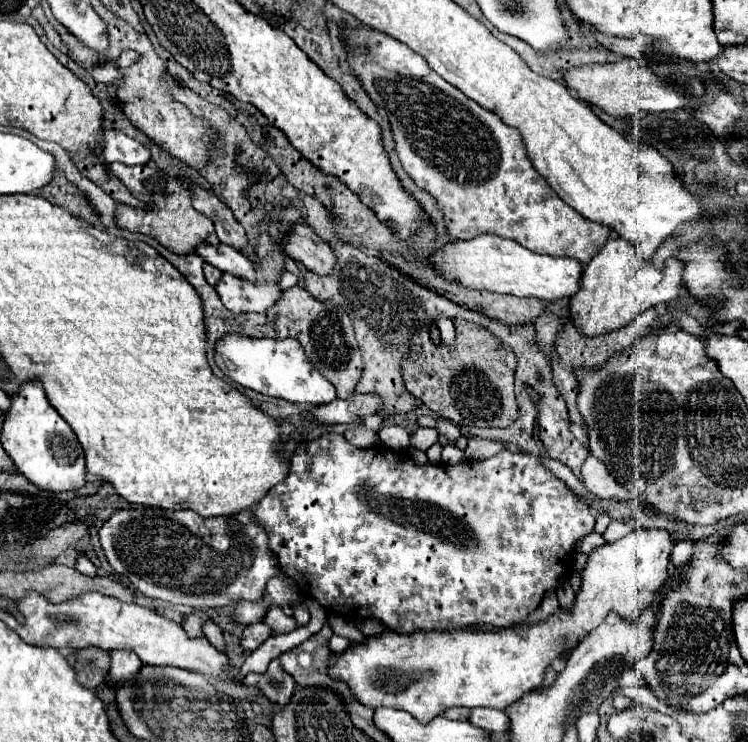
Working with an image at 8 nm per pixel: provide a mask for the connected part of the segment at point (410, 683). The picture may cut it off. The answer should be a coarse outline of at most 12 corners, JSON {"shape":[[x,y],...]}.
{"shape":[[674,538],[590,552],[570,612],[370,636],[334,658],[370,708],[508,708],[608,612],[634,622]]}

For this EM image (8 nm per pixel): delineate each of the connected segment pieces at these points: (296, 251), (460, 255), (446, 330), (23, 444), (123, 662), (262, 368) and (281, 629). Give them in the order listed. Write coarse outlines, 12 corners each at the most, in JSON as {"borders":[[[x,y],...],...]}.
{"borders":[[[292,226],[282,250],[316,274],[334,268],[330,244]],[[492,234],[432,254],[468,288],[572,298],[582,264]],[[438,318],[442,342],[452,346],[454,324],[448,318]],[[22,384],[2,446],[36,488],[78,492],[84,450],[44,398]],[[128,650],[110,654],[112,684],[132,680],[142,668],[140,658]],[[300,342],[216,344],[218,368],[244,388],[296,404],[336,398]],[[268,610],[264,622],[272,634],[286,634],[296,620],[282,610]]]}

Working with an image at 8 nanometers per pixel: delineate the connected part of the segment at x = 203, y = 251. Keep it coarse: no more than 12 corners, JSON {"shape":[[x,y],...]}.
{"shape":[[226,244],[200,246],[206,262],[236,278],[256,282],[256,266]]}

